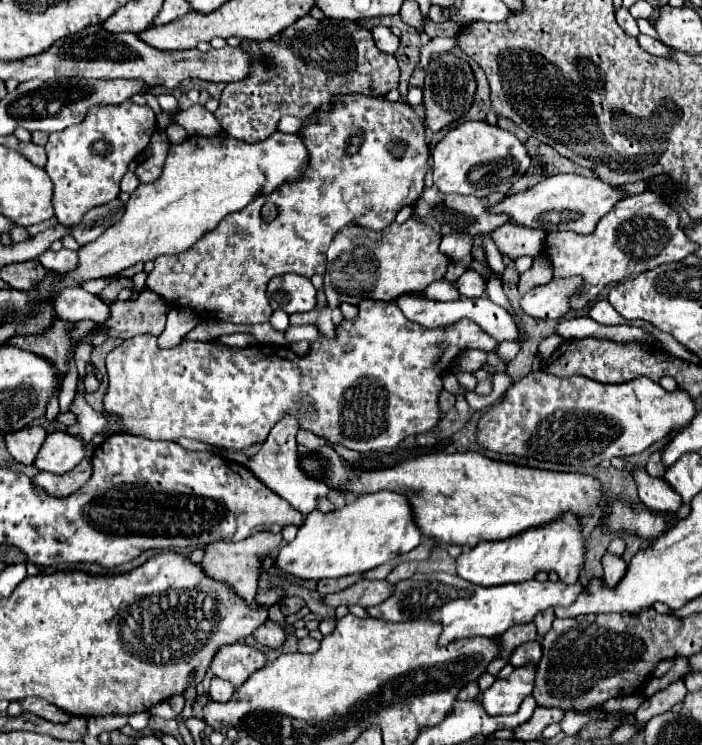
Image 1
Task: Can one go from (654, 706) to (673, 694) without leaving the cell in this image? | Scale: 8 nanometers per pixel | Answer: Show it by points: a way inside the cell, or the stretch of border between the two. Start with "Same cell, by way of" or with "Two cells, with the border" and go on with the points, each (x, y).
Same cell, by way of (655, 702)

